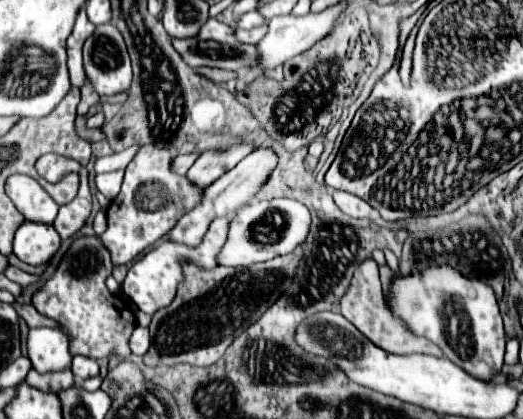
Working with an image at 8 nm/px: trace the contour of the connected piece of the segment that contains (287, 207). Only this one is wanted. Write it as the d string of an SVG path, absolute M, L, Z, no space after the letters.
M271 199L271 201L249 203L247 207L239 209L233 215L229 227L229 239L219 253L219 263L237 267L237 265L269 261L277 255L287 255L307 239L309 225L311 225L311 215L301 201Z

